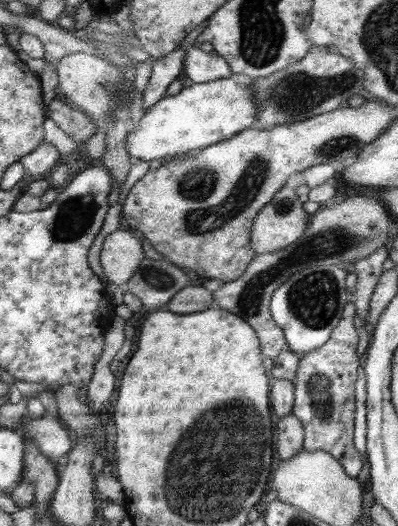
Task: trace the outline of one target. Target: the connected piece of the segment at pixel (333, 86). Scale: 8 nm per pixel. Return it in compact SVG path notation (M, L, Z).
M313 45L299 61L267 77L253 79L251 90L255 96L255 127L261 130L281 124L295 124L314 116L334 111L342 102L365 89L363 70L353 65L351 60L328 47Z

